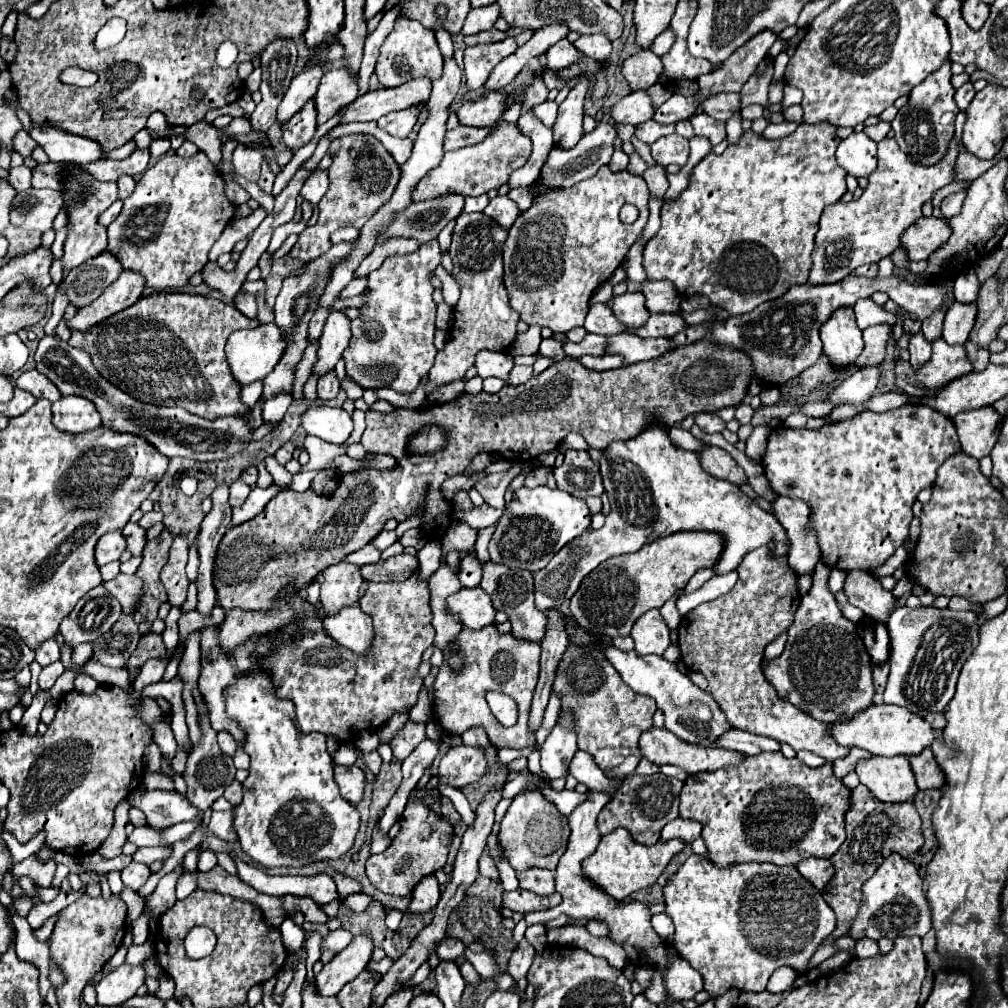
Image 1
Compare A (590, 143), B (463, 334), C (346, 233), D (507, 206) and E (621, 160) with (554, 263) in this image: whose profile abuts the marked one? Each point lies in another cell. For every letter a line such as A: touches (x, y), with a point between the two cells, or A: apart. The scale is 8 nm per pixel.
A: touches (576, 183)
B: touches (503, 280)
C: apart
D: touches (514, 221)
E: touches (615, 171)

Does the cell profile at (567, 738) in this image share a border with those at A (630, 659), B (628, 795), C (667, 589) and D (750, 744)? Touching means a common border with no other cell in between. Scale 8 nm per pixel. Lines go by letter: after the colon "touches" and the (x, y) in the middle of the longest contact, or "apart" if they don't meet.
A: apart
B: apart
C: apart
D: apart

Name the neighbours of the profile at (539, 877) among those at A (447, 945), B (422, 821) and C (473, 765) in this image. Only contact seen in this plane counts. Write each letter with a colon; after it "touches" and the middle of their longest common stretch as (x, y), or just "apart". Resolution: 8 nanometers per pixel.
A: apart
B: apart
C: apart

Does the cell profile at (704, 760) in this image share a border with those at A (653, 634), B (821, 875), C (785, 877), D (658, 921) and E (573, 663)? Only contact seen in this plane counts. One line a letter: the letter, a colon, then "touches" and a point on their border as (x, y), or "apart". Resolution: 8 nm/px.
A: apart
B: touches (717, 769)
C: apart
D: apart
E: touches (638, 741)

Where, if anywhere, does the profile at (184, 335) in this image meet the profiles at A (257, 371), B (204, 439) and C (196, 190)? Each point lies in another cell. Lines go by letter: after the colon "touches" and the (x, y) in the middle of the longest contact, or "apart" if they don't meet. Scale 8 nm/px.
A: touches (226, 353)
B: touches (144, 401)
C: touches (165, 291)

